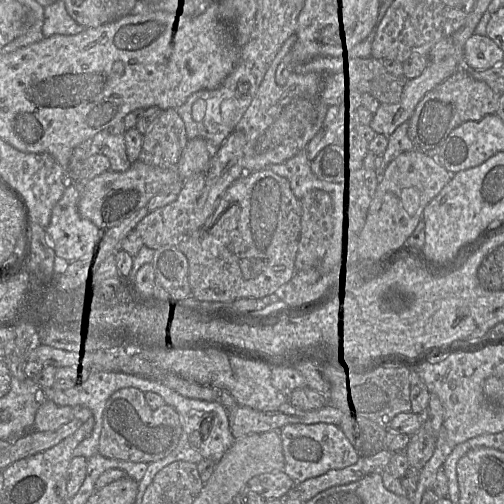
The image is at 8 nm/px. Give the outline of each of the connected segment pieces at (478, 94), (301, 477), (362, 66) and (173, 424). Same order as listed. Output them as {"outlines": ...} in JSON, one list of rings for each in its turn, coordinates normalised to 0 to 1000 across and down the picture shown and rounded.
{"outlines":[[[[913,137],[881,163],[851,181],[829,204],[821,224],[810,242],[810,272],[821,290],[821,298],[847,304],[867,296],[887,274],[891,264],[911,248],[927,240],[950,240],[960,230],[982,226],[990,192],[968,167],[940,157],[925,137]]],[[[571,841],[554,853],[565,911],[565,937],[591,960],[631,946],[653,933],[681,931],[704,921],[714,903],[669,841]]],[[[744,115],[696,121],[645,155],[685,157],[690,179],[710,179],[744,192],[756,206],[784,206],[796,196],[802,155],[774,149],[758,119]]],[[[254,768],[226,778],[210,798],[196,899],[212,909],[272,919],[302,919],[335,903],[361,861],[359,829],[337,804],[300,812],[280,774]]]]}

